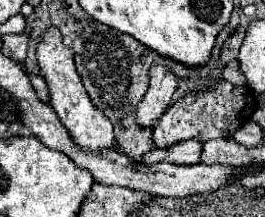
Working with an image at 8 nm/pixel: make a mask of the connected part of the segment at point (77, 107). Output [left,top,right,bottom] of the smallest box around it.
[36,27,116,151]

